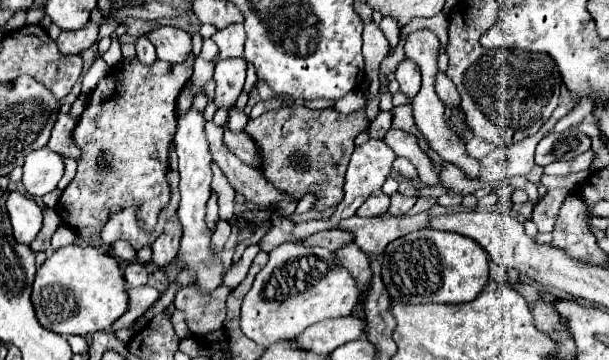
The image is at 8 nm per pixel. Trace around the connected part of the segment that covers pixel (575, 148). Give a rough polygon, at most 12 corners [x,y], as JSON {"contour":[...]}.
{"contour":[[576,128],[552,132],[536,148],[536,164],[572,160],[590,150]]}

